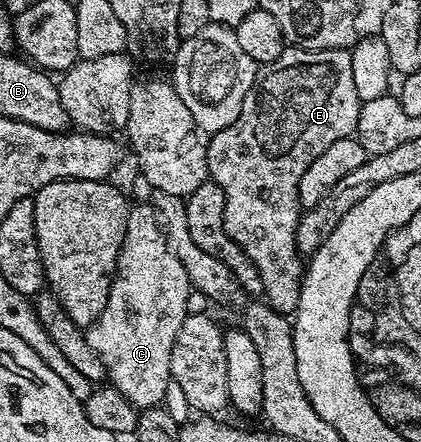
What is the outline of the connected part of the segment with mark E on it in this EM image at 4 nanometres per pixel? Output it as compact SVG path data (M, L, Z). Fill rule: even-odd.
M290 46L276 62L259 71L240 106L236 122L213 133L206 144L209 179L215 180L224 190L224 226L254 263L256 280L266 291L265 303L283 314L297 309L304 275L304 260L296 246L300 178L304 178L304 170L308 170L332 142L340 142L357 133L361 109L362 101L356 94L356 81L352 78L352 58L347 49L309 52Z

